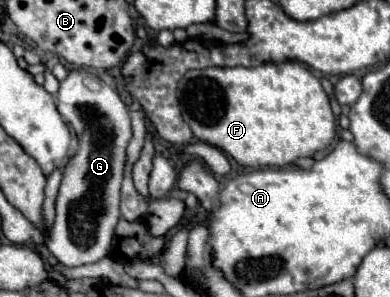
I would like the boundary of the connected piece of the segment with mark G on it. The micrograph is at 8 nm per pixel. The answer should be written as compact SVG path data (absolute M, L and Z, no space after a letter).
M70 70L60 82L56 106L62 118L76 130L80 148L64 166L56 200L56 222L52 230L48 230L46 246L64 266L94 264L108 256L114 226L120 218L120 182L126 146L132 138L130 114L116 90L84 70Z

